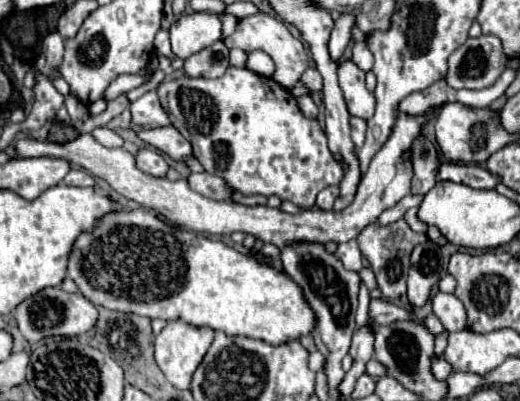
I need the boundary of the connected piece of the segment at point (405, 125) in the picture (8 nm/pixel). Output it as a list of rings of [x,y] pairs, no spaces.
[[[431,107],[429,111],[421,115],[407,115],[399,113],[393,133],[389,141],[377,151],[377,155],[371,159],[369,171],[363,175],[355,201],[331,215],[331,211],[321,211],[321,209],[305,209],[297,215],[283,213],[279,209],[271,209],[267,205],[255,205],[255,207],[245,207],[233,201],[215,201],[209,197],[203,197],[201,193],[195,193],[187,179],[179,181],[169,181],[165,177],[153,177],[137,169],[135,157],[127,153],[125,149],[107,149],[101,143],[95,141],[93,135],[79,135],[75,141],[69,143],[43,143],[37,139],[21,139],[17,143],[17,153],[19,157],[55,157],[55,159],[65,159],[73,165],[79,165],[87,169],[91,175],[105,179],[117,193],[121,193],[127,199],[137,201],[145,209],[155,209],[157,213],[165,215],[171,223],[187,227],[197,233],[213,233],[213,235],[223,235],[223,233],[235,233],[235,231],[245,231],[261,239],[263,243],[273,243],[277,247],[283,247],[285,243],[295,243],[295,241],[311,241],[311,243],[327,243],[327,241],[351,241],[355,239],[367,225],[375,223],[377,217],[385,211],[397,205],[407,193],[411,193],[411,161],[403,159],[403,153],[411,149],[411,143],[415,137],[421,135],[421,129],[425,123],[433,117],[435,109]]]

